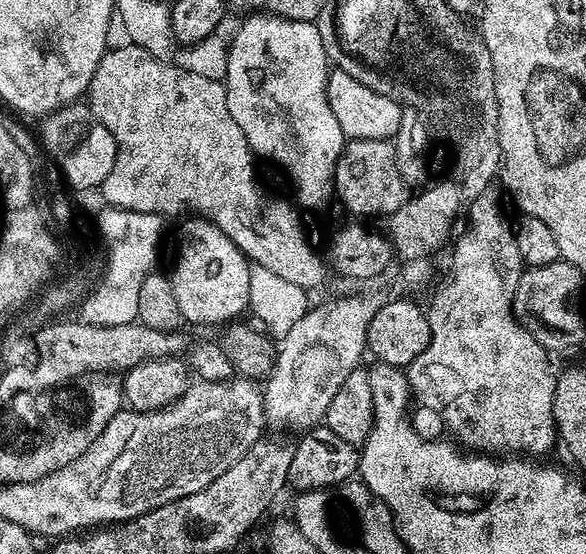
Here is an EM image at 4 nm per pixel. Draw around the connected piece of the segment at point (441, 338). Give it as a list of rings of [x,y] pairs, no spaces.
[[[495,189],[481,191],[474,196],[470,200],[469,211],[470,207],[471,220],[467,223],[467,232],[459,240],[454,240],[451,276],[432,297],[431,307],[426,308],[431,340],[425,353],[421,353],[421,357],[406,368],[407,380],[411,382],[411,398],[425,410],[432,411],[455,434],[453,439],[456,444],[472,452],[543,457],[557,443],[553,409],[557,375],[554,370],[551,372],[552,356],[540,340],[534,339],[520,325],[511,310],[517,285],[525,270],[521,249],[517,249],[515,227],[503,216]]]

